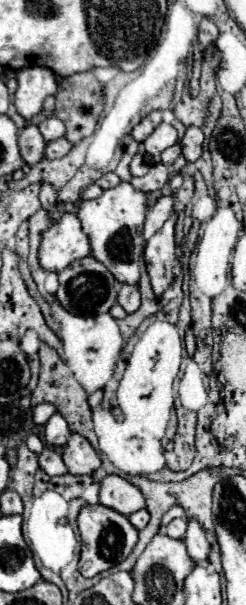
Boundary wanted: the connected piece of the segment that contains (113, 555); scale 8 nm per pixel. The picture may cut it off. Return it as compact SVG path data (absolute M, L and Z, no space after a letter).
M86 504L78 514L78 530L82 536L82 552L80 552L80 574L92 578L116 564L120 564L138 542L138 530L130 524L128 516L102 506L102 504Z

